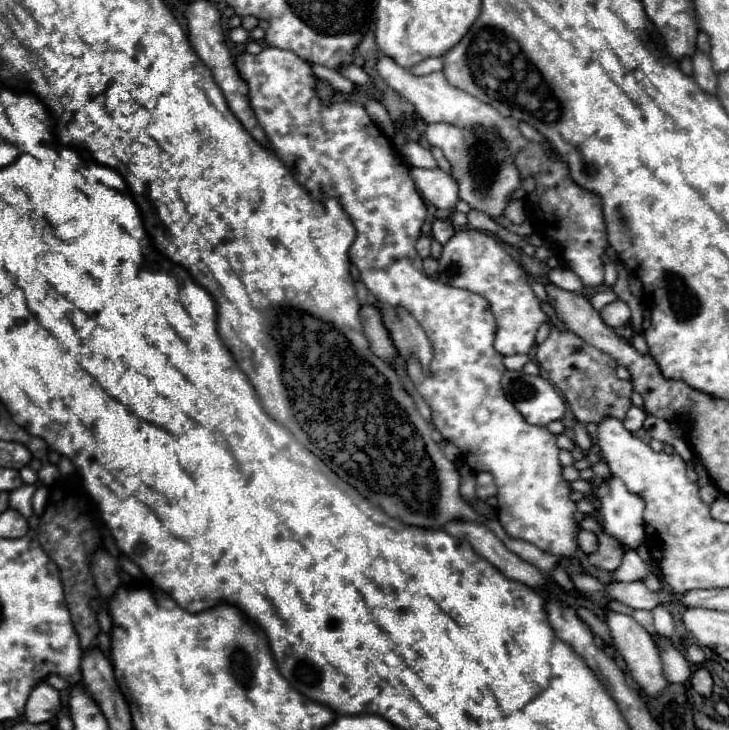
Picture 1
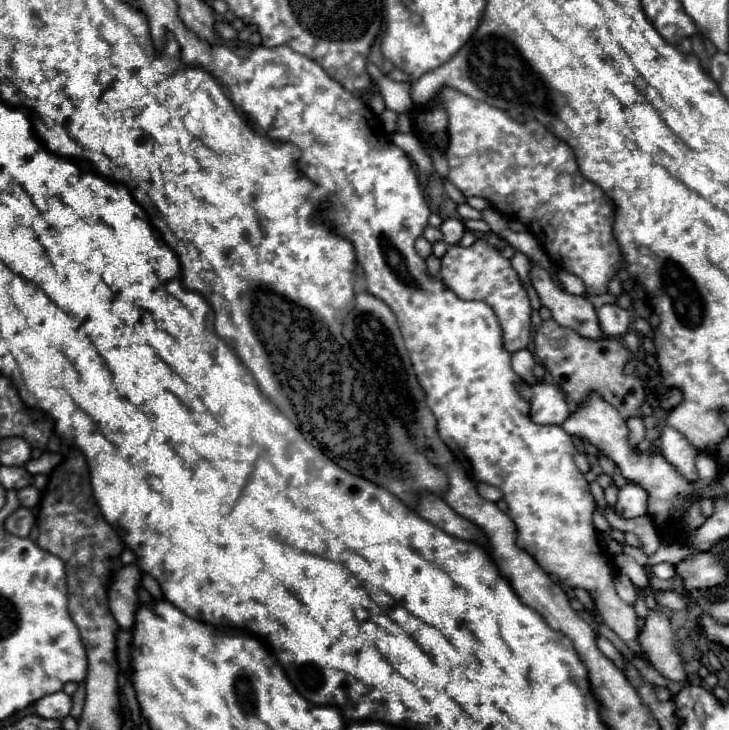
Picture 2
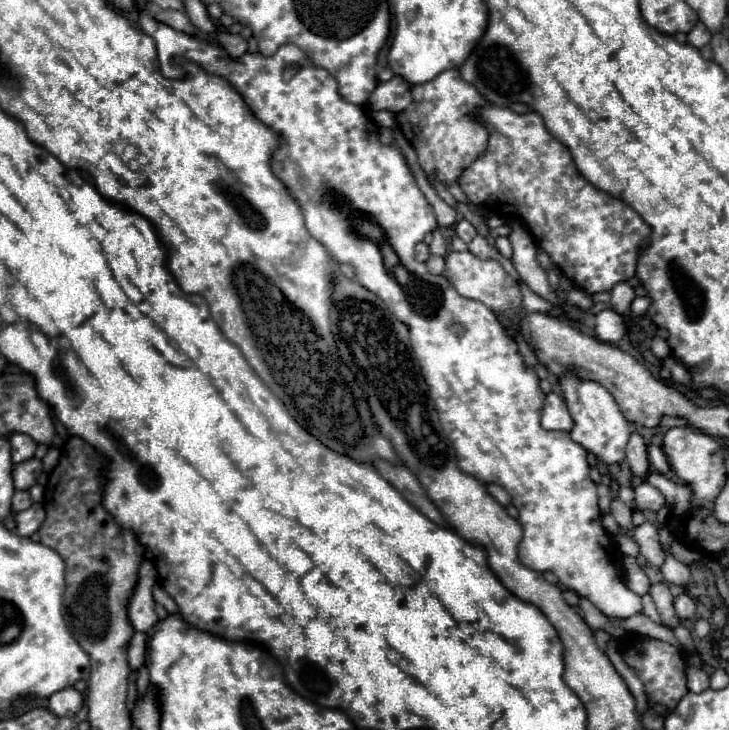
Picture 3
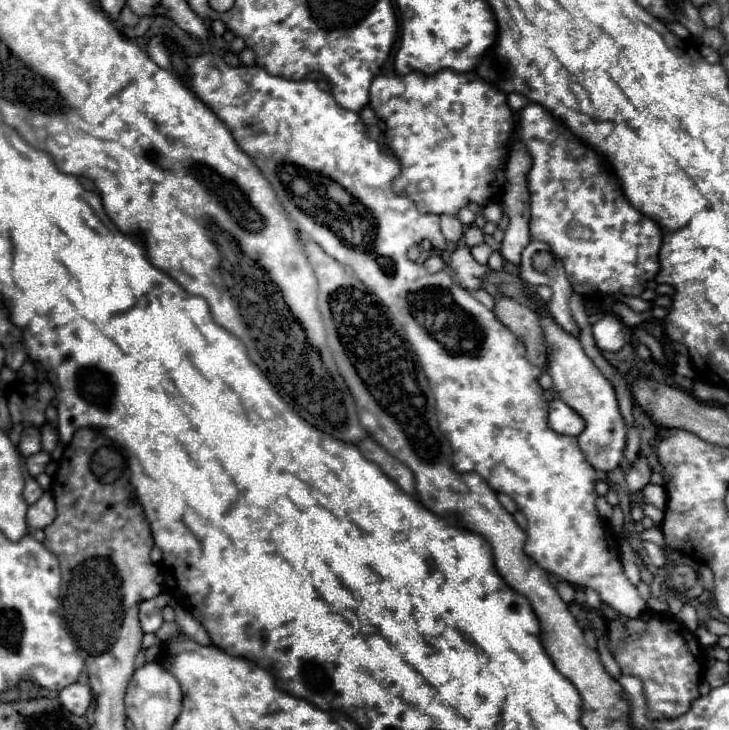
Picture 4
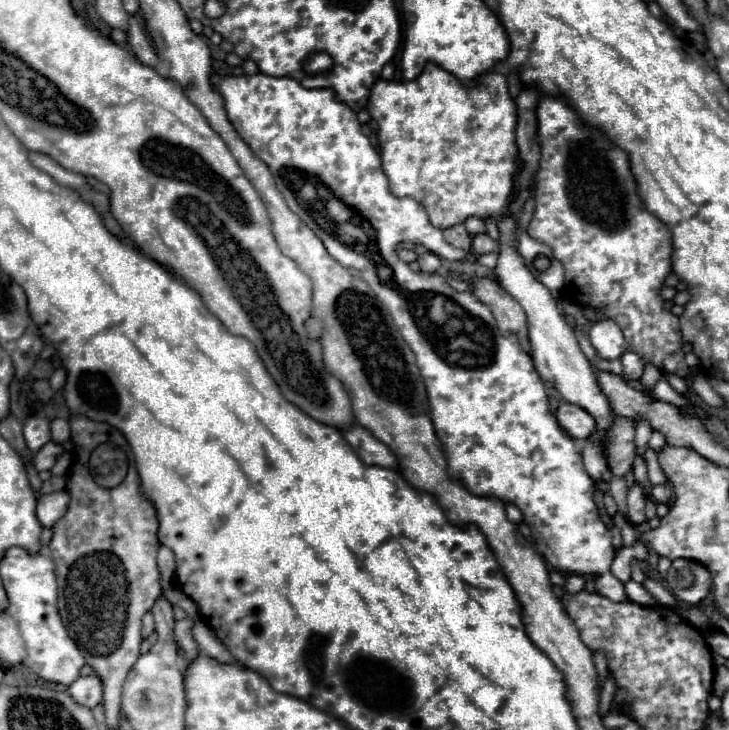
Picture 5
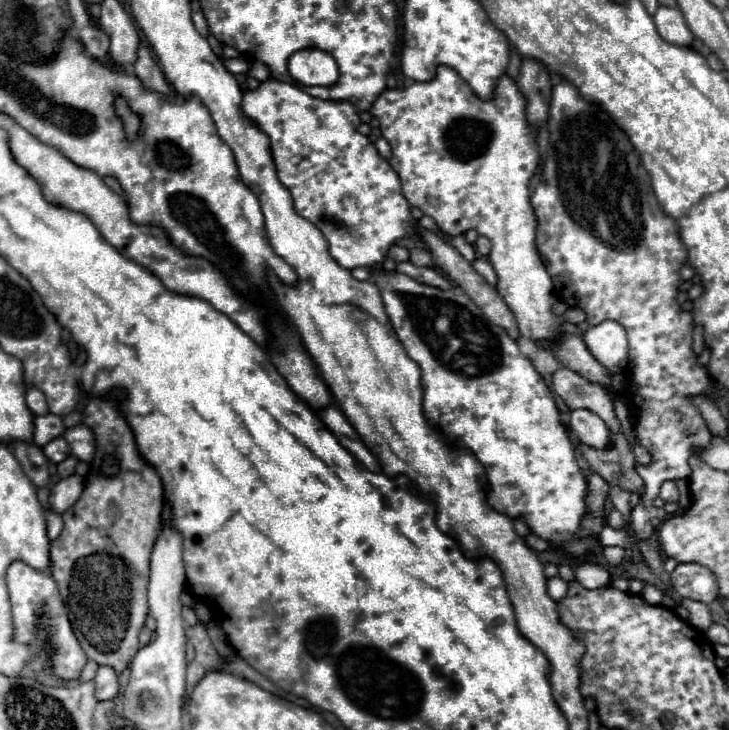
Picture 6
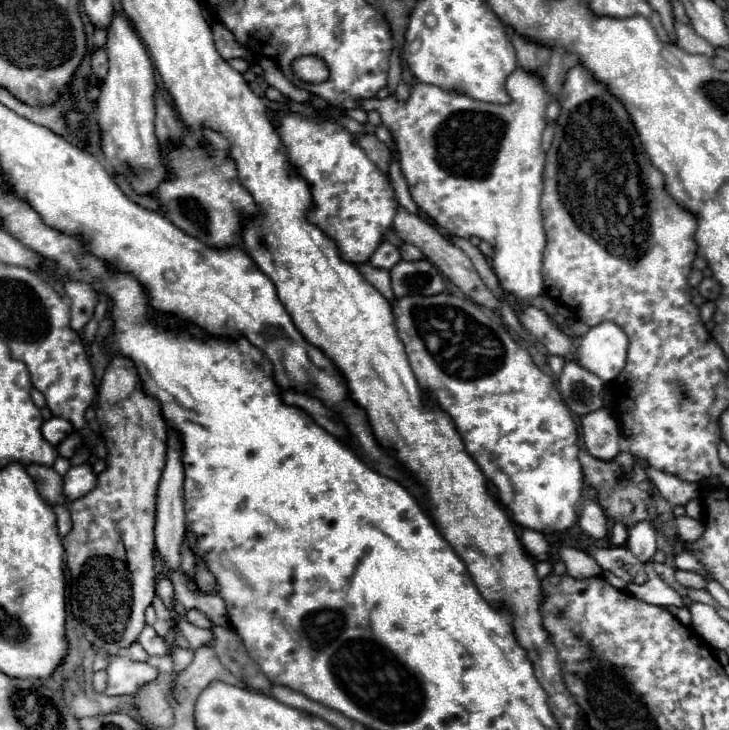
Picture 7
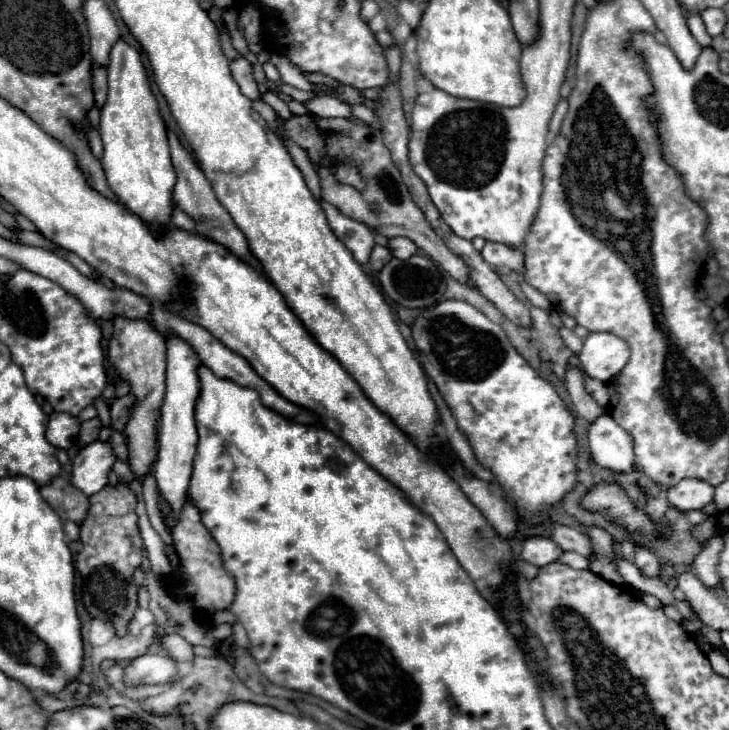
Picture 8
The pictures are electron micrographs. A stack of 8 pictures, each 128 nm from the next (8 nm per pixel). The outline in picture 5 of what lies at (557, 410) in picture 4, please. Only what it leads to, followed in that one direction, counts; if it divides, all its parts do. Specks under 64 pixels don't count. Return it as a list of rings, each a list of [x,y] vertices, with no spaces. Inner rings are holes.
[[[562,404],[556,412],[556,420],[576,440],[586,440],[596,432],[596,420],[576,404]]]

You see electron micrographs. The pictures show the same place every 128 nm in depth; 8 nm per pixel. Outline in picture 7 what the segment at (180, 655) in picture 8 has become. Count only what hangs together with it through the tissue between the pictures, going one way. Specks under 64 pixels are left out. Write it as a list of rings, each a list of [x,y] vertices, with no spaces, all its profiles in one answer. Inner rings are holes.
[[[146,626],[140,634],[140,642],[144,646],[144,650],[150,654],[150,656],[162,656],[164,654],[164,640],[160,636],[156,636],[154,628],[152,626]]]

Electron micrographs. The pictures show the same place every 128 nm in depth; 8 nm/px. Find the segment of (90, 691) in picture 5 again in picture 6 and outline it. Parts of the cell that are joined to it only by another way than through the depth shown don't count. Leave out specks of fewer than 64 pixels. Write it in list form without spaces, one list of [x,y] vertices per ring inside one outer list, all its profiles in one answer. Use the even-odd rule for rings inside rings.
[[[100,666],[94,680],[96,680],[96,698],[98,700],[110,700],[120,692],[120,680],[118,680],[114,668]]]

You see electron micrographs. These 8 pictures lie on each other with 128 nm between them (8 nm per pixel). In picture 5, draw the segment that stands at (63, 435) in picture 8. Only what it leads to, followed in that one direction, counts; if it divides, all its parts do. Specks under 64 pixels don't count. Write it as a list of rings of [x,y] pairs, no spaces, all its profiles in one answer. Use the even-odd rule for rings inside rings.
[[[30,416],[24,422],[24,438],[32,452],[40,450],[46,442],[50,442],[50,420],[42,416]]]

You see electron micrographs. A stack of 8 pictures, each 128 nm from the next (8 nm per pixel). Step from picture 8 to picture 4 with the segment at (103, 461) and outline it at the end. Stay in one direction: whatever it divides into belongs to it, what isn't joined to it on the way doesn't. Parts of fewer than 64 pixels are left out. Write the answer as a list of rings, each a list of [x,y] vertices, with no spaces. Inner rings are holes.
[[[44,492],[44,496],[28,508],[28,526],[30,528],[46,528],[48,524],[52,524],[54,518],[56,518],[54,498],[50,492]]]

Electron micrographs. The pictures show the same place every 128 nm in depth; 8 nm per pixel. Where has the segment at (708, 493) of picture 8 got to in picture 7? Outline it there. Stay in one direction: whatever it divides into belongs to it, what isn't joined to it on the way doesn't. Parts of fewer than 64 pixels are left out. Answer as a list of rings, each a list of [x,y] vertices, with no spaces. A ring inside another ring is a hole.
[[[646,466],[646,472],[648,472],[650,480],[654,482],[654,486],[658,488],[658,492],[674,506],[686,506],[690,500],[700,498],[700,484],[680,480],[678,476],[664,474],[664,472],[658,472],[648,466]]]

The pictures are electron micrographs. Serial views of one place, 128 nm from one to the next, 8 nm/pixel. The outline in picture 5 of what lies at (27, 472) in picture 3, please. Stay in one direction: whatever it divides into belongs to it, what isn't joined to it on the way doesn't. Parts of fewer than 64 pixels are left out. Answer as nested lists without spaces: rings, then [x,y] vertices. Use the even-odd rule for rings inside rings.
[[[48,442],[44,448],[40,448],[40,452],[34,454],[34,468],[40,470],[50,470],[56,462],[56,458],[64,452],[64,446],[58,442]]]

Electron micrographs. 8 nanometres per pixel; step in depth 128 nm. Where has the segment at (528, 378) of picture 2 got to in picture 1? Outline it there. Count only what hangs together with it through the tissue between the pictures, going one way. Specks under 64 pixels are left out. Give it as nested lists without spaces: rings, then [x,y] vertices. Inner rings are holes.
[[[512,354],[512,356],[506,356],[506,358],[504,358],[504,366],[506,366],[508,370],[522,370],[528,360],[530,360],[528,354]]]

